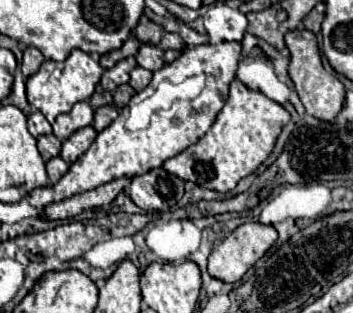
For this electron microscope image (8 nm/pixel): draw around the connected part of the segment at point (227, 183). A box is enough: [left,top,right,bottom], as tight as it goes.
[163,80,291,192]

